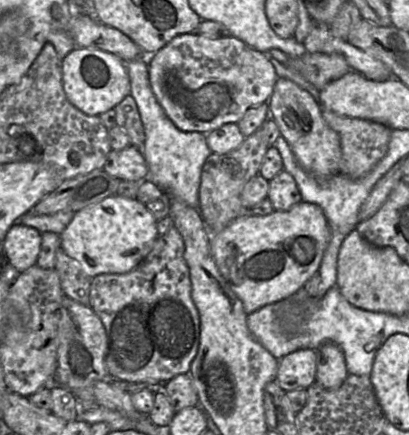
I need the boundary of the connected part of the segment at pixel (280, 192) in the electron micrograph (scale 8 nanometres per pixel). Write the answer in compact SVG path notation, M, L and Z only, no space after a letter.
M285 170L269 181L267 198L275 211L288 211L302 201L293 176Z

